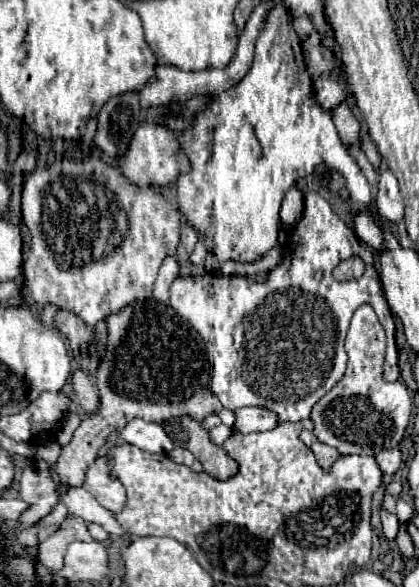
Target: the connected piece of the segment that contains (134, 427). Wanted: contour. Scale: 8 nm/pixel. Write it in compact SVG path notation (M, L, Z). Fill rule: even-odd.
M133 418L125 424L125 428L119 432L119 438L127 444L133 444L145 452L157 452L157 454L169 454L173 450L171 438L165 434L165 430L155 424L147 422L143 418Z

